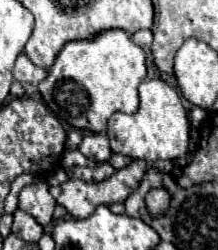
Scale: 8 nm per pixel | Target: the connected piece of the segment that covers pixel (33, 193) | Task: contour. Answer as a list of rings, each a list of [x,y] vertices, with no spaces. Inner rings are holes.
[[[32,183],[20,191],[18,209],[36,217],[38,223],[44,227],[52,221],[54,207],[56,207],[56,199],[48,193],[48,183]]]

